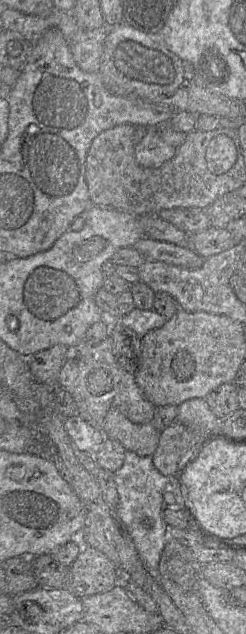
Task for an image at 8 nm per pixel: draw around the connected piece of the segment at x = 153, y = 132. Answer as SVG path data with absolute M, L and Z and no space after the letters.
M159 127L146 128L145 136L135 145L136 161L142 167L160 167L175 156L177 148L163 141L160 136Z

